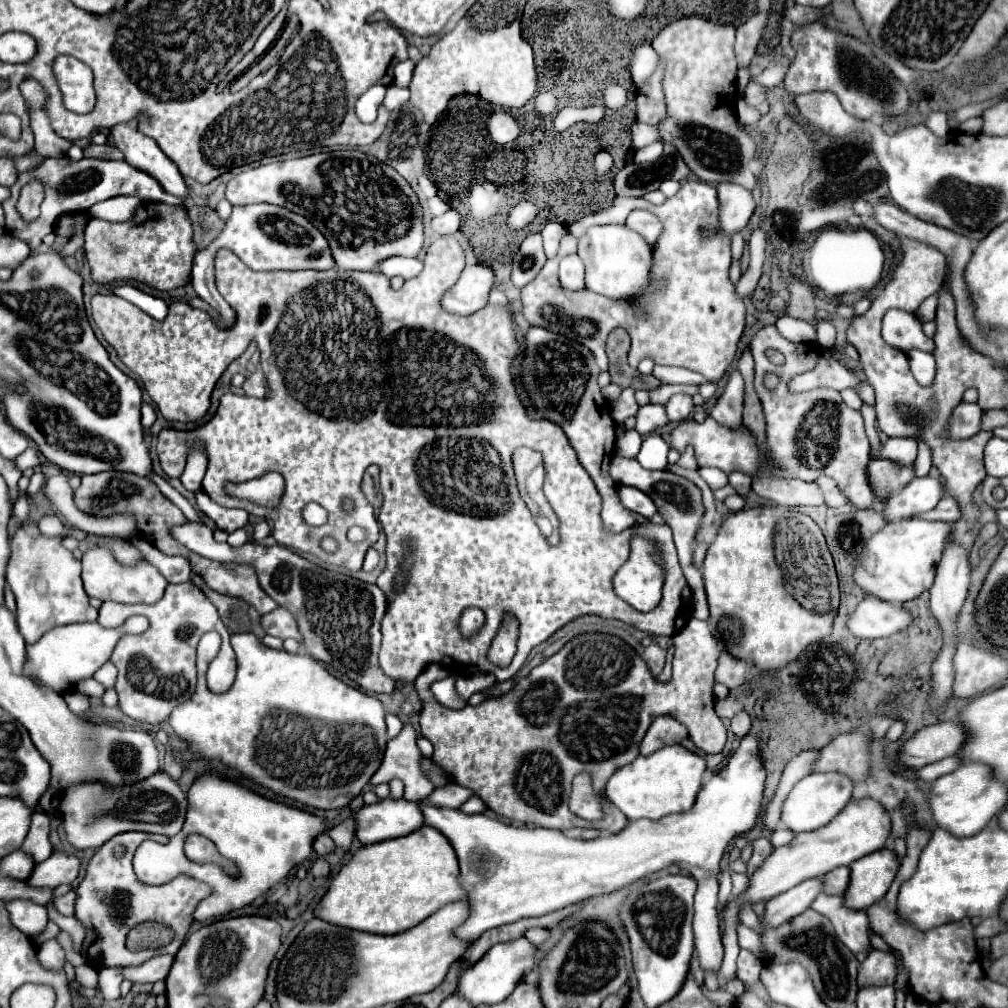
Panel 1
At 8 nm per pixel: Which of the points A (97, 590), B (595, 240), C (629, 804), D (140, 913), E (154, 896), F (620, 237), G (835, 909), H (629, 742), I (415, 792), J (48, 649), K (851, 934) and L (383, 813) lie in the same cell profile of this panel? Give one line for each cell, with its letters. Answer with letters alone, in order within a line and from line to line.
A
B F
C
D E
G K
H
I
J
L

